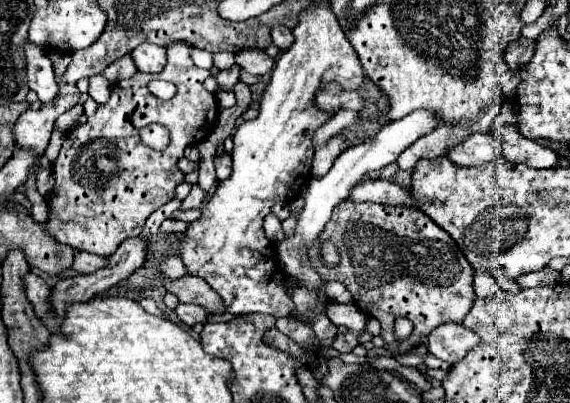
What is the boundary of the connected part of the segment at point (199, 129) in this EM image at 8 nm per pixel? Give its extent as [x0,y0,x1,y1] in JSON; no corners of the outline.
[47,42,219,258]

